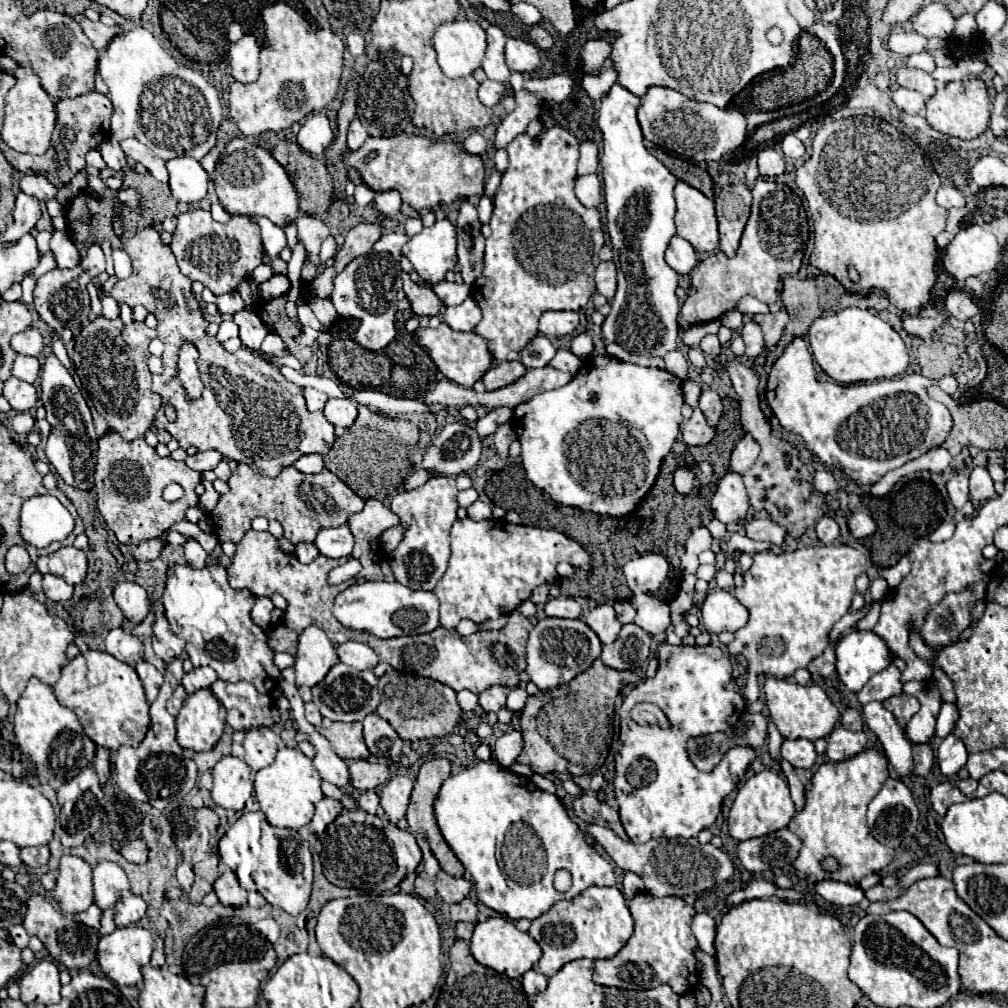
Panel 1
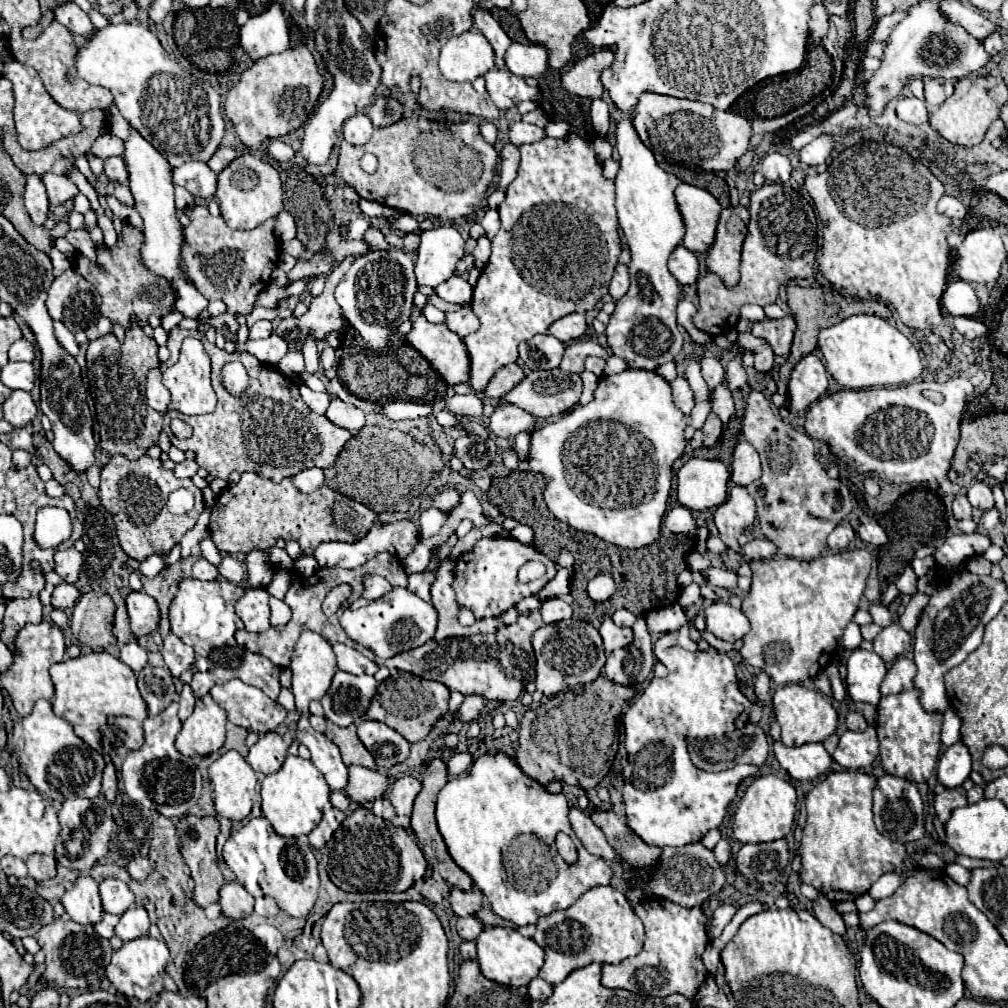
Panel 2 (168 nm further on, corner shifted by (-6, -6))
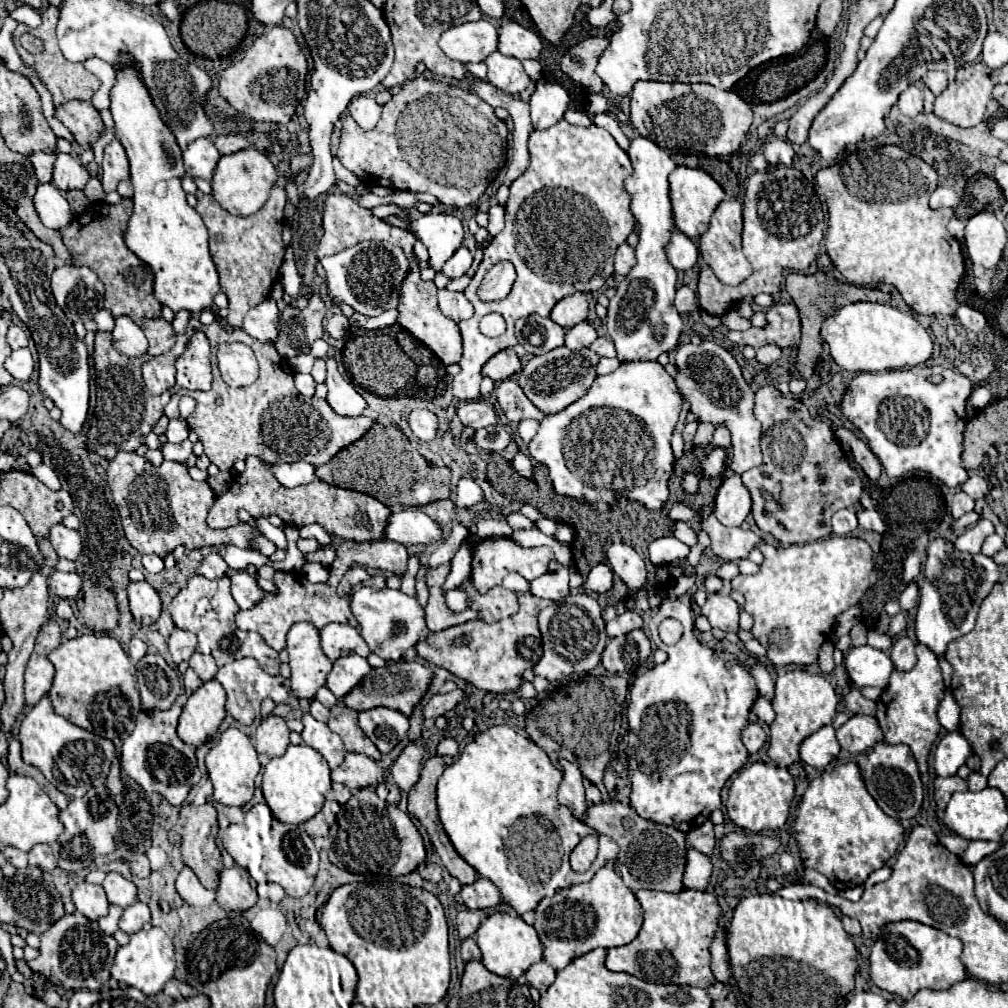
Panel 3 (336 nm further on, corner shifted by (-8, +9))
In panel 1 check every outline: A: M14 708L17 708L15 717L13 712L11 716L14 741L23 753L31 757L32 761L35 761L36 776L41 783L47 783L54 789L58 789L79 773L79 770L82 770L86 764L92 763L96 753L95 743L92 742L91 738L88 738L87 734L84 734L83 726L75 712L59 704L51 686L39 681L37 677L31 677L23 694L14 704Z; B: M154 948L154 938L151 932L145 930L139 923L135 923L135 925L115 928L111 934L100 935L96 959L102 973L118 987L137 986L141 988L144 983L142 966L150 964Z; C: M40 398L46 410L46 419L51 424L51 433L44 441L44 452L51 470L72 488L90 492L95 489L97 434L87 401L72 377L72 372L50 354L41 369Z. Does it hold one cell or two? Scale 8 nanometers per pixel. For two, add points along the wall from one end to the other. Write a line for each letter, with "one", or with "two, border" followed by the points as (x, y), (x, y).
A: one
B: one
C: one

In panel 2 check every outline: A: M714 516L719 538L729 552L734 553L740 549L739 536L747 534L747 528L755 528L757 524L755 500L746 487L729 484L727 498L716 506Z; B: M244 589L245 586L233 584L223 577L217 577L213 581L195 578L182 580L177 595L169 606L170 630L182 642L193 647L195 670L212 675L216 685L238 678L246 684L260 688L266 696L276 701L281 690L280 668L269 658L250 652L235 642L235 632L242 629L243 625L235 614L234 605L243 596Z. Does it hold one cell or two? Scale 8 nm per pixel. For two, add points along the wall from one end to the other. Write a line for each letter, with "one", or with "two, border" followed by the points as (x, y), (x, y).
A: one
B: one

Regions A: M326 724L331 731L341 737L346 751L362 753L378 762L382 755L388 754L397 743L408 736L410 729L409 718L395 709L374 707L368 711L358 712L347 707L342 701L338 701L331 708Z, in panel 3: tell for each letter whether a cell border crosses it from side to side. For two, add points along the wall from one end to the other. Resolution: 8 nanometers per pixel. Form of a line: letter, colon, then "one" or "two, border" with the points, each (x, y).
A: two, border (358, 712), (358, 726), (382, 754)

